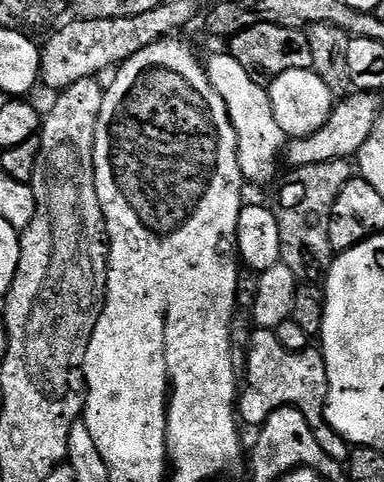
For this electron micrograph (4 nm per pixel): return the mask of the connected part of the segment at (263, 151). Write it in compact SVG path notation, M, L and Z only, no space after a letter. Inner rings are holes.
M230 54L206 57L205 67L217 94L224 97L229 94L227 113L239 139L239 161L244 181L251 183L252 180L255 184L269 183L275 176L271 163L274 162L278 152L280 155L284 151L289 137L281 130L281 126L277 126L277 118L273 118L273 106L267 88L259 85L255 81L258 79Z

